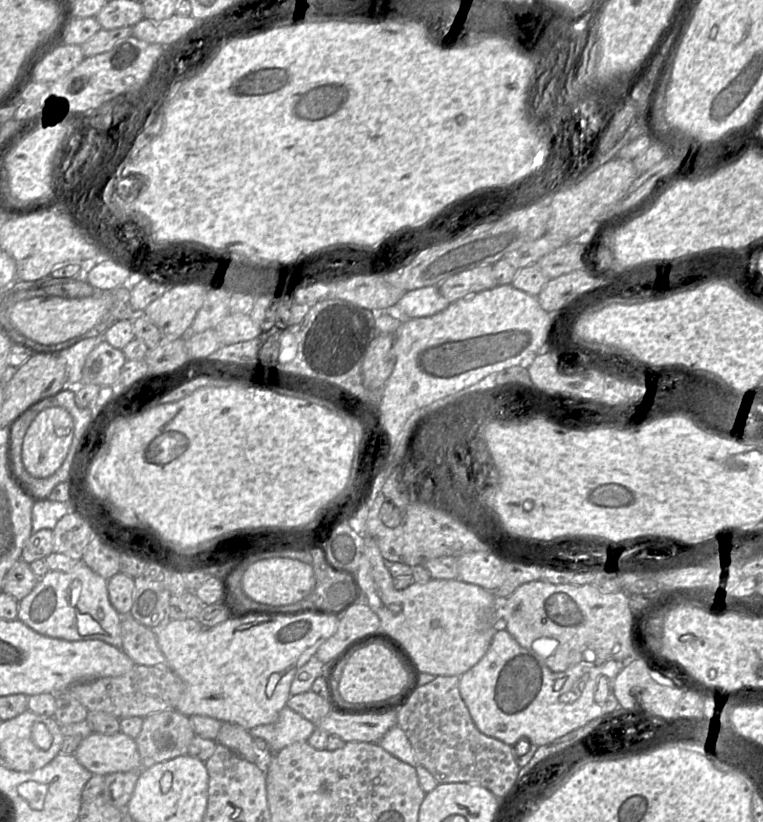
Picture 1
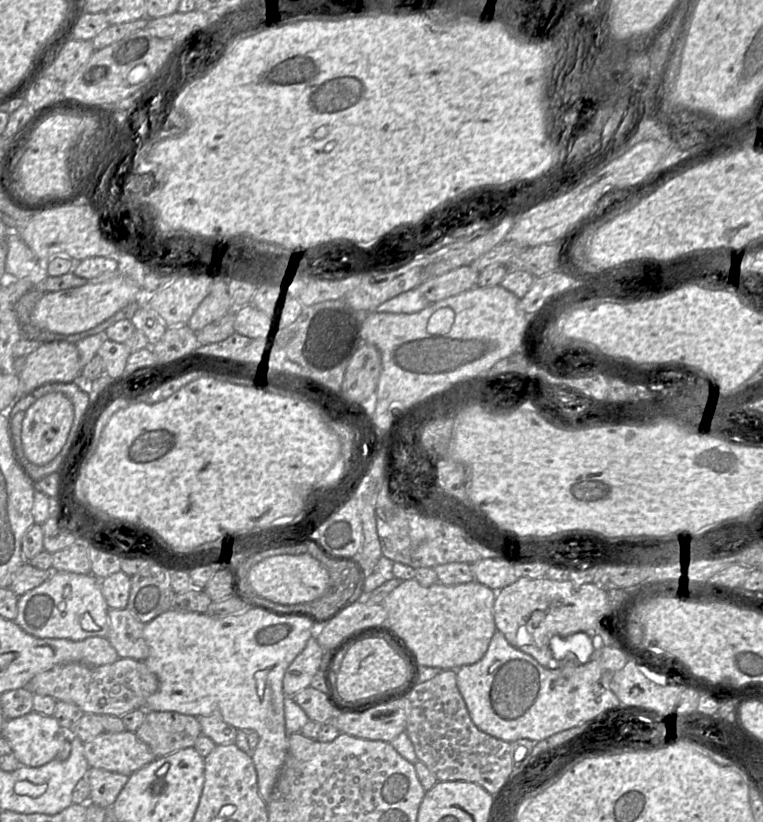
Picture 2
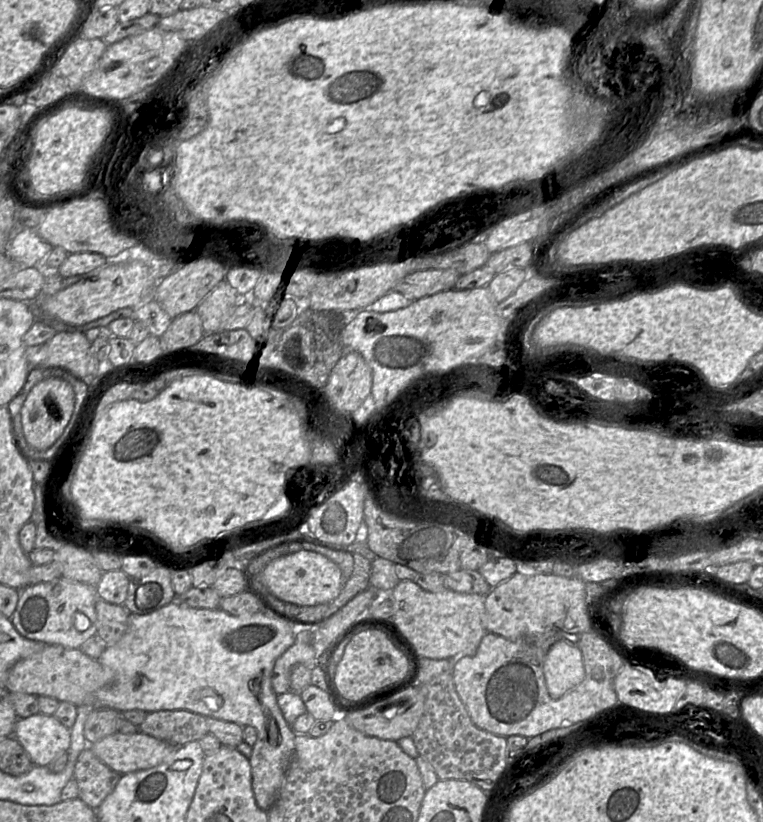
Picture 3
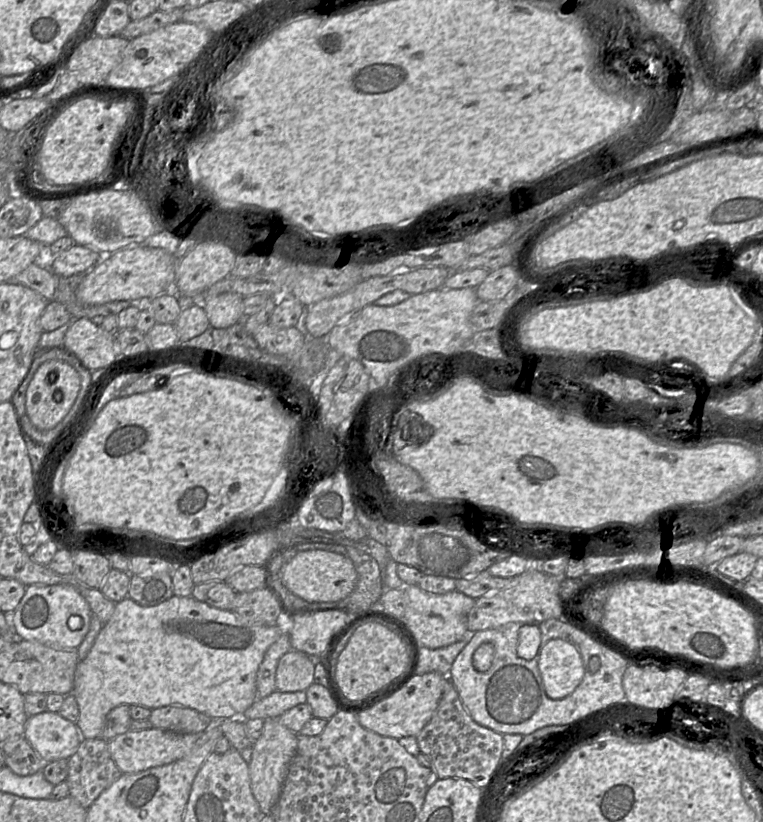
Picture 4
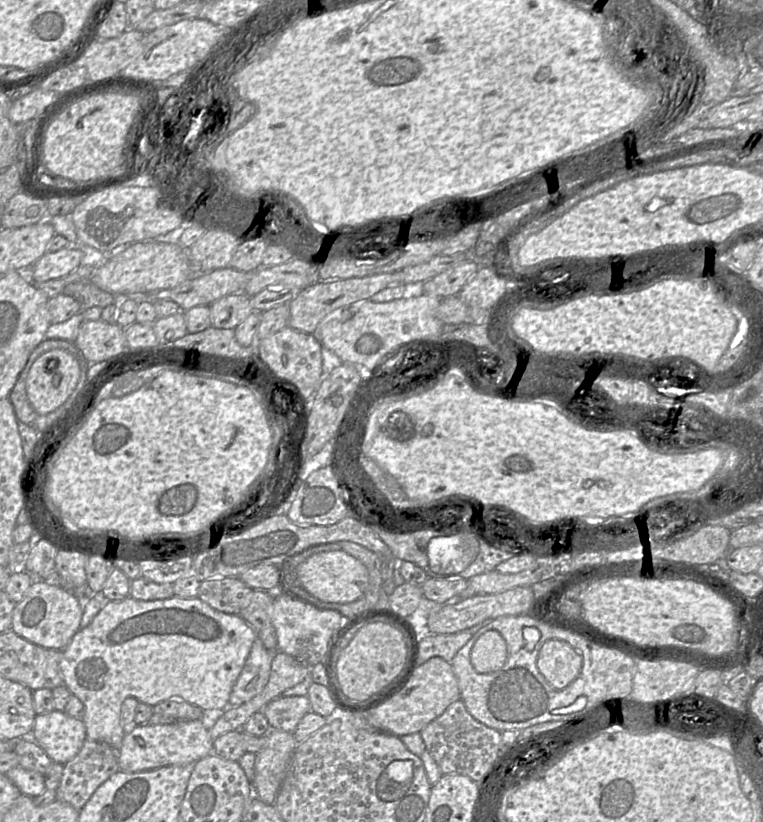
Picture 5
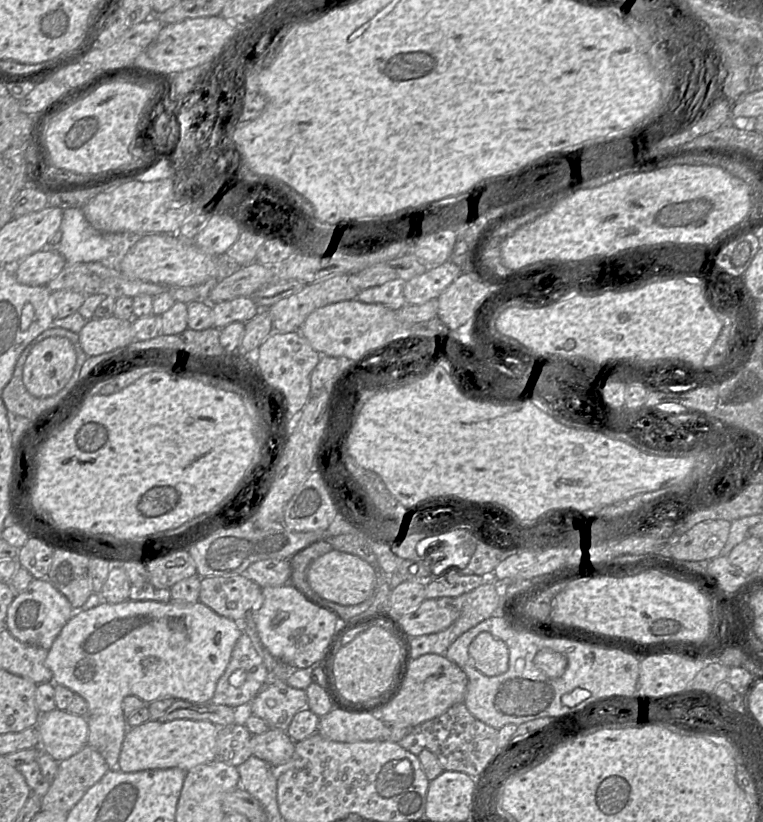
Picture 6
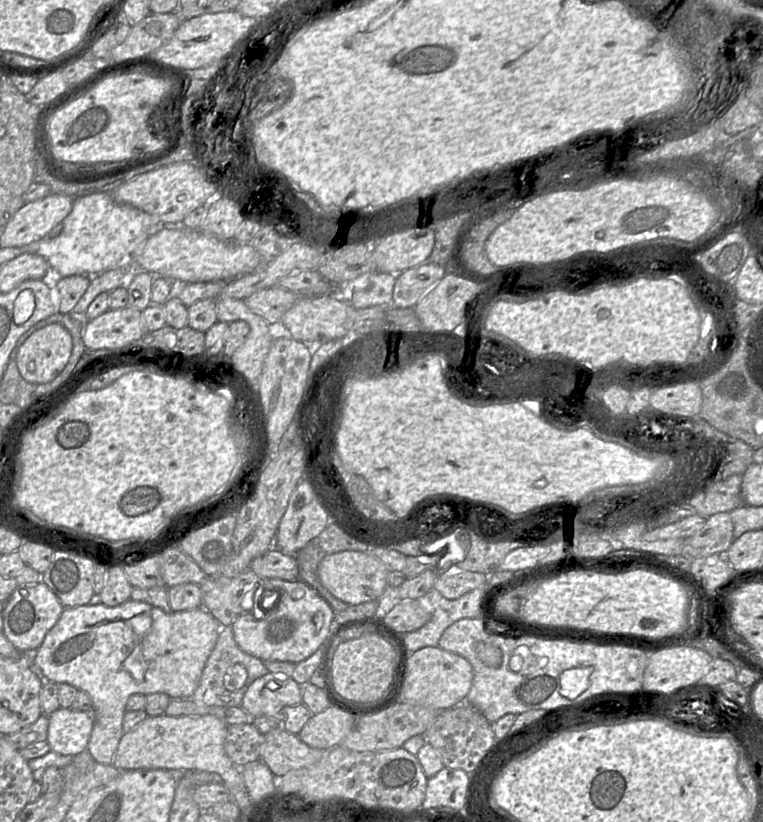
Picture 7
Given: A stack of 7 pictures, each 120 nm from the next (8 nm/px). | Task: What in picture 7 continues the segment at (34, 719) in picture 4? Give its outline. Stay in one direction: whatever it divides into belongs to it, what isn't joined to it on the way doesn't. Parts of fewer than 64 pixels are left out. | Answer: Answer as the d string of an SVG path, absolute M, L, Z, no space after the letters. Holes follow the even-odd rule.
M60 707L49 715L47 742L61 755L77 755L88 747L94 727L91 712Z

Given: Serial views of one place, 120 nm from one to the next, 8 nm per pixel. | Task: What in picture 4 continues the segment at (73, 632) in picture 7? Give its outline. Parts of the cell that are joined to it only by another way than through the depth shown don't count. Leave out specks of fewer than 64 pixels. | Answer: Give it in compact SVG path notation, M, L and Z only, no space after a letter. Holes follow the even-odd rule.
M173 595L170 599L154 606L141 606L129 597L115 604L114 612L109 621L103 625L97 635L92 648L87 656L78 662L72 695L79 707L79 717L76 725L82 739L102 738L102 729L107 714L121 704L139 705L149 709L162 708L164 706L182 706L194 709L211 717L215 722L225 719L241 717L243 713L256 701L256 675L258 668L268 648L281 636L278 626L253 625L237 616L229 610L221 610L204 602L194 599L192 596L181 597Z

